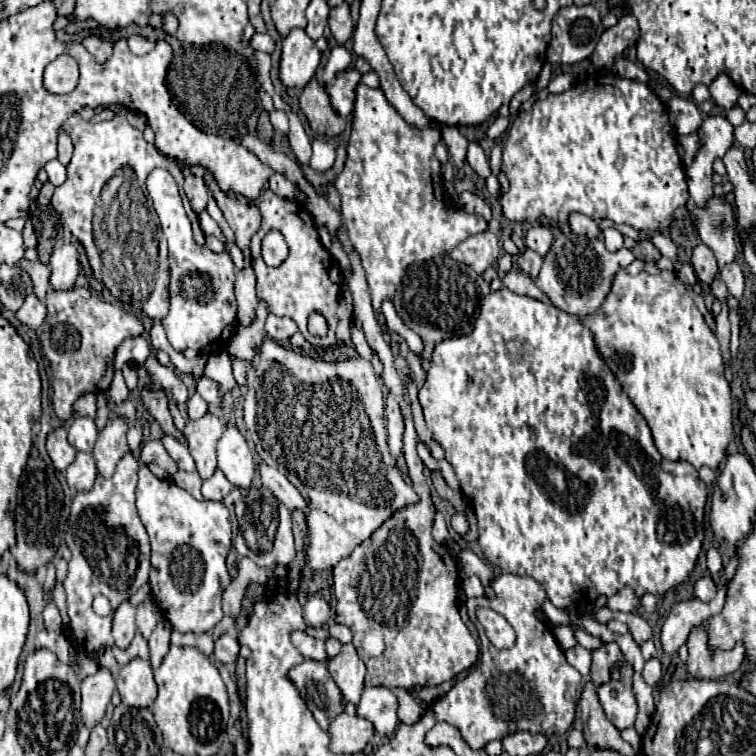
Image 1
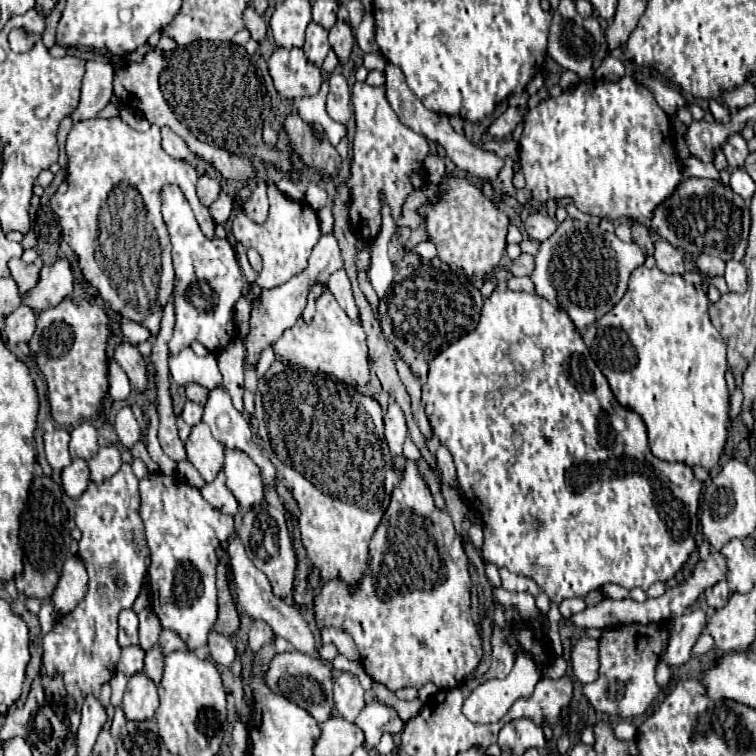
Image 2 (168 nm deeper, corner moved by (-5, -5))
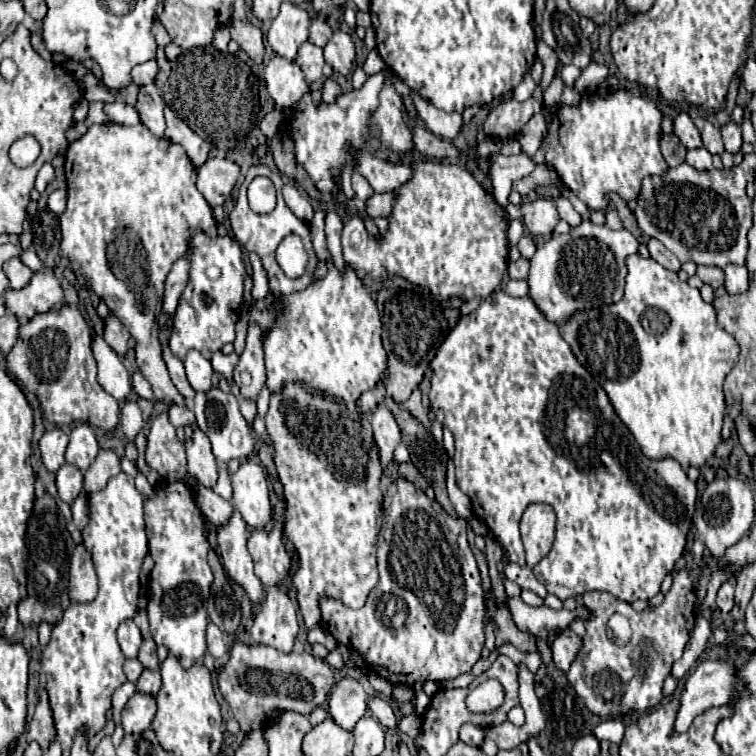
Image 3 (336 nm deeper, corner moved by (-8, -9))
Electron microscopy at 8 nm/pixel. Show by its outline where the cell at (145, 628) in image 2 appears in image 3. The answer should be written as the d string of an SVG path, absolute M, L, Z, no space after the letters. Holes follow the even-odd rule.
M152 636L144 638L144 642L142 642L142 646L140 646L138 660L142 662L142 666L144 666L144 668L150 668L150 670L156 670L156 668L160 666L158 656L156 656L156 644L154 644Z

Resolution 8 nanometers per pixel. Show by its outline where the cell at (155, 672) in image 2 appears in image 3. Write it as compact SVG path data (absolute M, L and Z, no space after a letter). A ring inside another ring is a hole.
M144 670L136 682L136 690L140 692L146 692L146 694L152 694L156 696L158 690L162 686L162 676L160 676L160 670Z

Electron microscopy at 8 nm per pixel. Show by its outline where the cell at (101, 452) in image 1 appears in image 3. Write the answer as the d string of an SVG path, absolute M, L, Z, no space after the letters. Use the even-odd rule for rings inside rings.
M100 450L94 464L84 474L84 492L96 492L102 490L108 482L108 478L120 474L120 458L112 450Z

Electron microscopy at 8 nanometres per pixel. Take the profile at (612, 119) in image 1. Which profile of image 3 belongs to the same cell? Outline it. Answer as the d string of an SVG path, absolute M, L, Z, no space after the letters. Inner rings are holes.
M626 88L610 94L594 92L582 96L580 104L560 106L552 114L540 148L544 150L546 164L556 170L562 184L590 210L606 210L612 192L632 206L638 202L642 180L668 170L660 152L660 122L662 112L650 98L632 96Z

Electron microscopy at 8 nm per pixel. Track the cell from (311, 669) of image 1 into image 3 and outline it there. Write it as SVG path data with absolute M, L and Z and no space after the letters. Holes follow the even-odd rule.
M234 644L228 664L220 672L220 690L228 702L234 718L240 724L242 734L250 734L270 718L274 708L294 710L310 716L314 708L326 702L330 690L334 688L334 670L326 660L316 658L308 652L278 652L270 646L246 646Z

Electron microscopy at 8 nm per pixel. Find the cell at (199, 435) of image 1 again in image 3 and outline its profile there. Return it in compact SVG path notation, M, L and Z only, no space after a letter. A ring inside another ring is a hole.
M196 428L192 438L186 440L186 456L190 476L194 476L202 486L212 488L218 480L218 466L210 448L210 440L200 428Z

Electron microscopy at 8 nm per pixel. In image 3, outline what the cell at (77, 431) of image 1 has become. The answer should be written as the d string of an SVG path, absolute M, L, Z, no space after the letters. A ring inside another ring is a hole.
M80 424L70 434L70 442L66 448L66 460L84 472L96 460L98 450L100 448L98 448L92 428L88 424Z

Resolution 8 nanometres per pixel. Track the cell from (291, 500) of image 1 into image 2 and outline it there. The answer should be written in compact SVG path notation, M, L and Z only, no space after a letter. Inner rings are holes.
M213 388L207 394L207 400L203 404L203 422L209 424L213 436L225 448L237 448L255 460L255 464L261 468L265 488L271 488L275 484L275 466L261 454L261 448L253 440L251 424L241 412L233 408L231 398L229 394L225 394L225 390Z

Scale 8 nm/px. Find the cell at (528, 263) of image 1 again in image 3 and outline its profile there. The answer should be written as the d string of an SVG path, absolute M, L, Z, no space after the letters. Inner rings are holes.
M526 258L510 262L510 266L508 266L508 274L512 280L524 280L528 276L528 270L530 270L530 260L526 260Z

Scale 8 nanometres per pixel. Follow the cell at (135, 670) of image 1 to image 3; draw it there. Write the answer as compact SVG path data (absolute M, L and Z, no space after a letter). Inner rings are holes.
M136 692L124 712L122 712L122 726L126 734L140 734L150 728L156 714L156 698L144 692Z

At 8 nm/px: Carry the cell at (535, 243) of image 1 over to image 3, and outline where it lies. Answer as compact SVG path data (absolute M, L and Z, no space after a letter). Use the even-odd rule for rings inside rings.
M538 198L530 204L522 204L522 220L528 226L528 230L534 236L548 236L554 232L556 224L558 224L558 212L552 200L546 198Z

